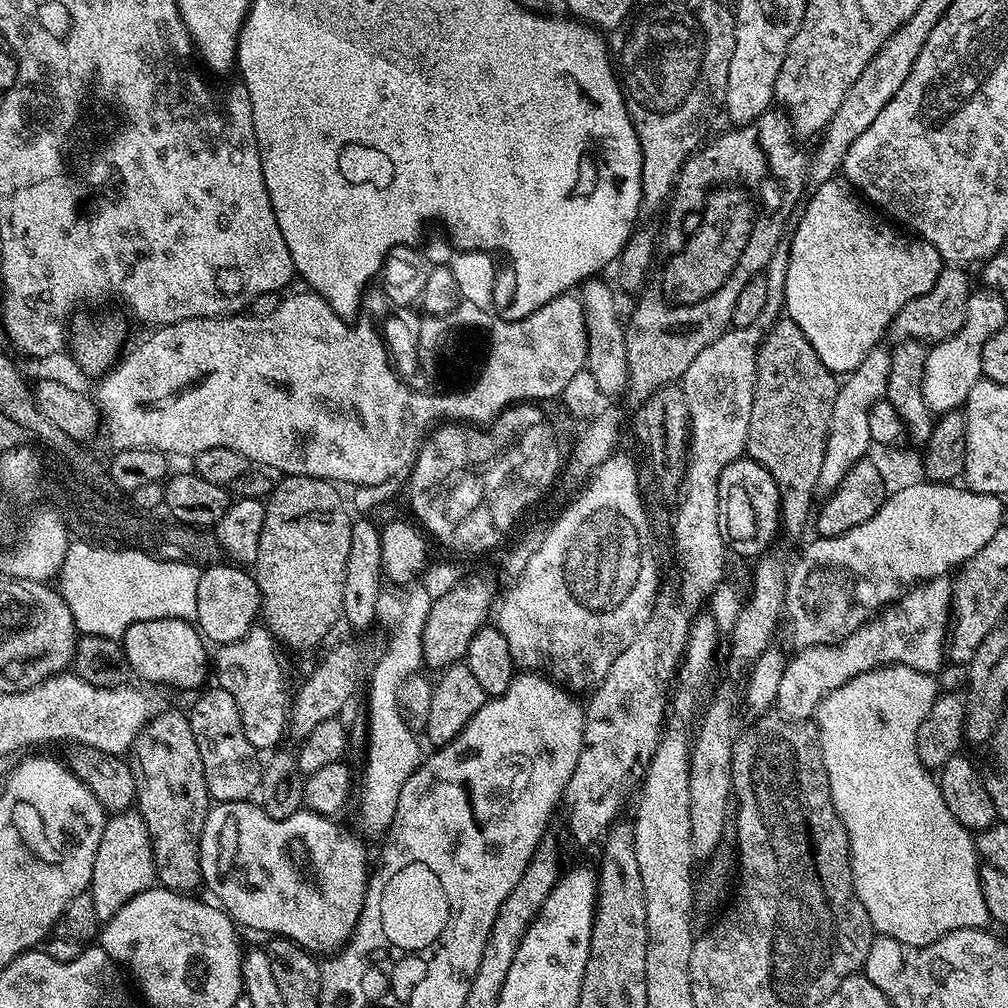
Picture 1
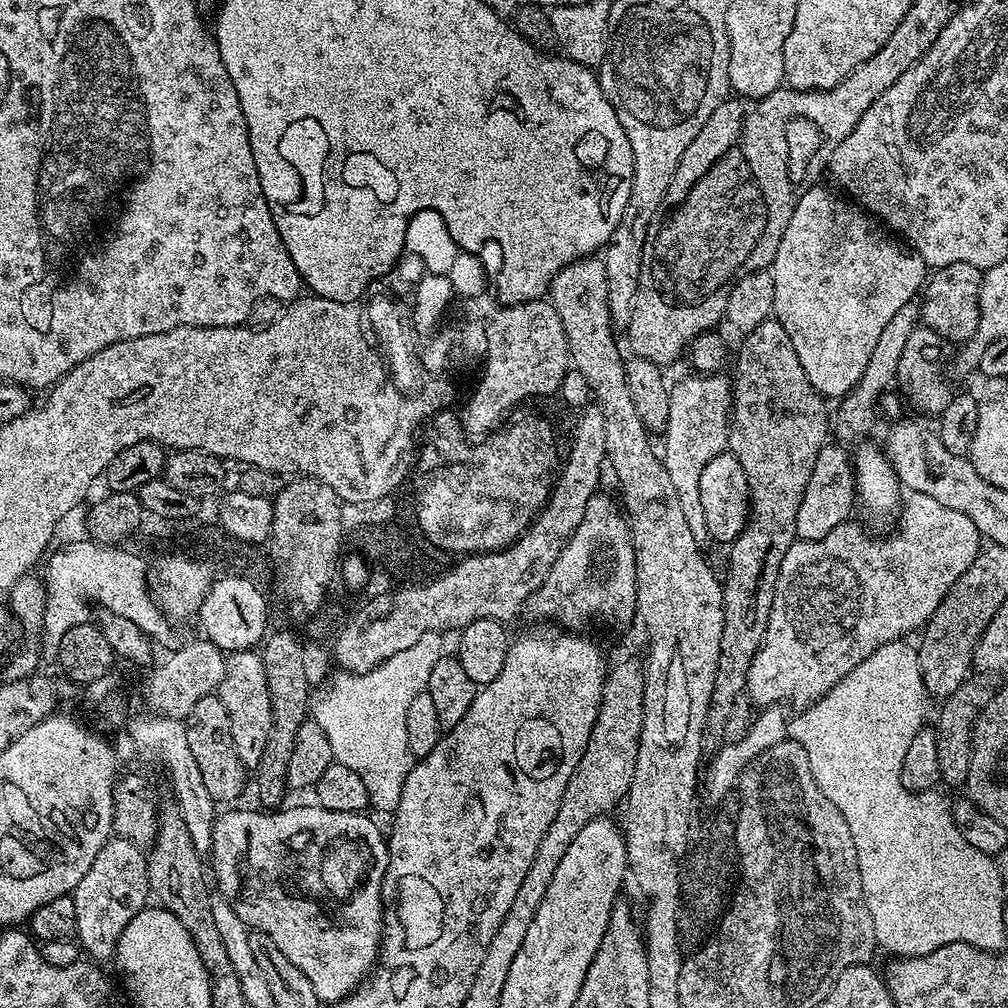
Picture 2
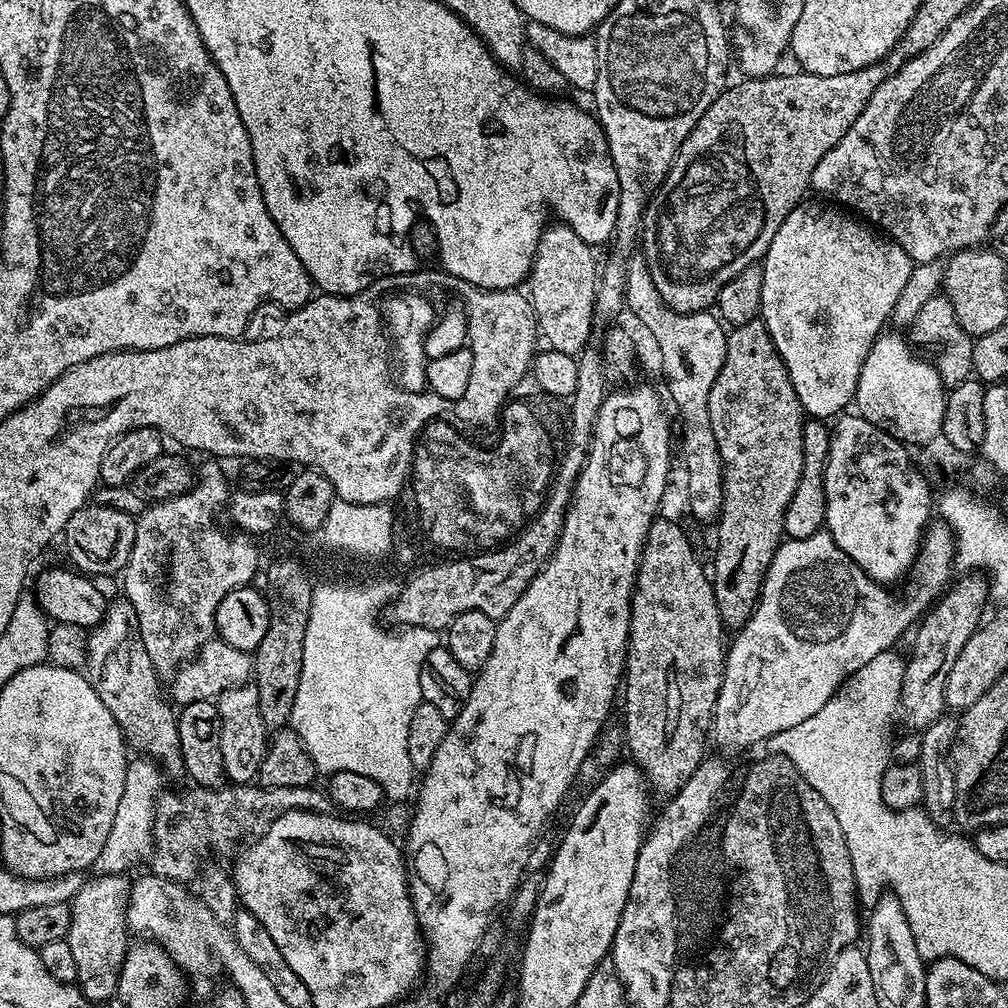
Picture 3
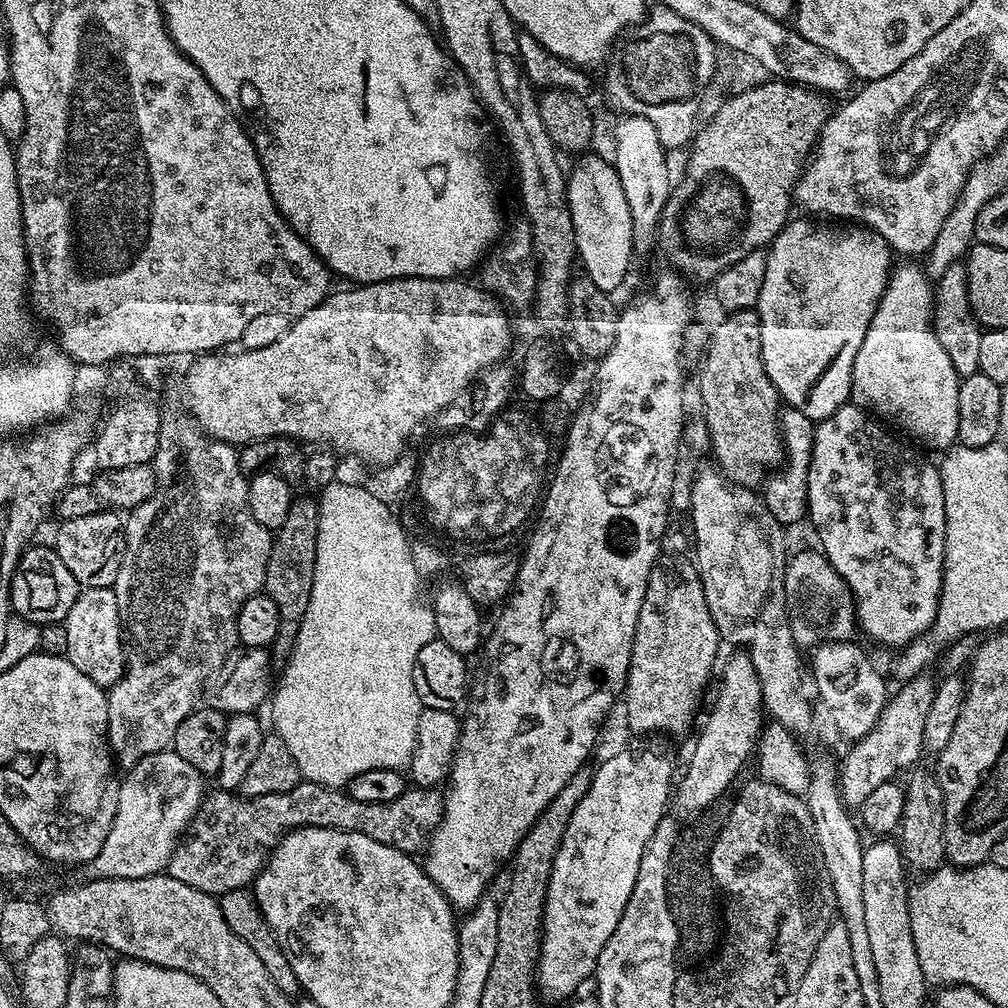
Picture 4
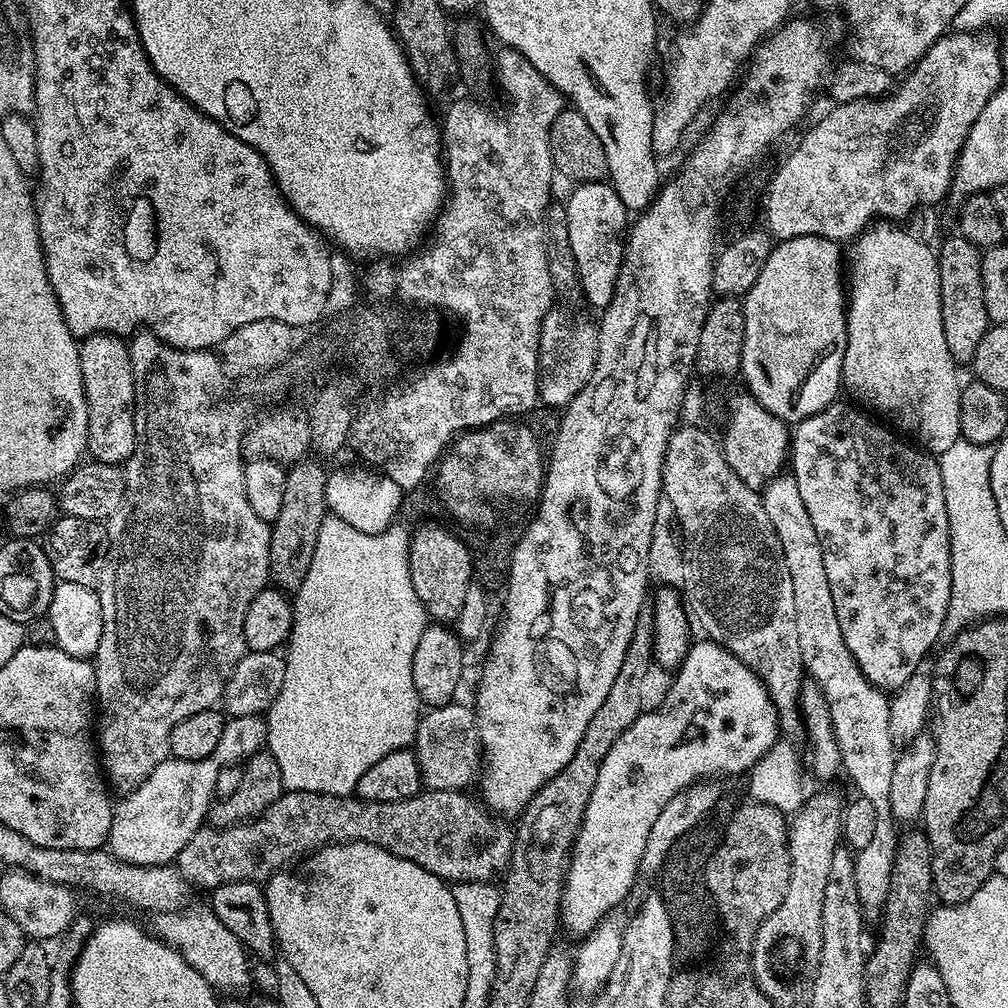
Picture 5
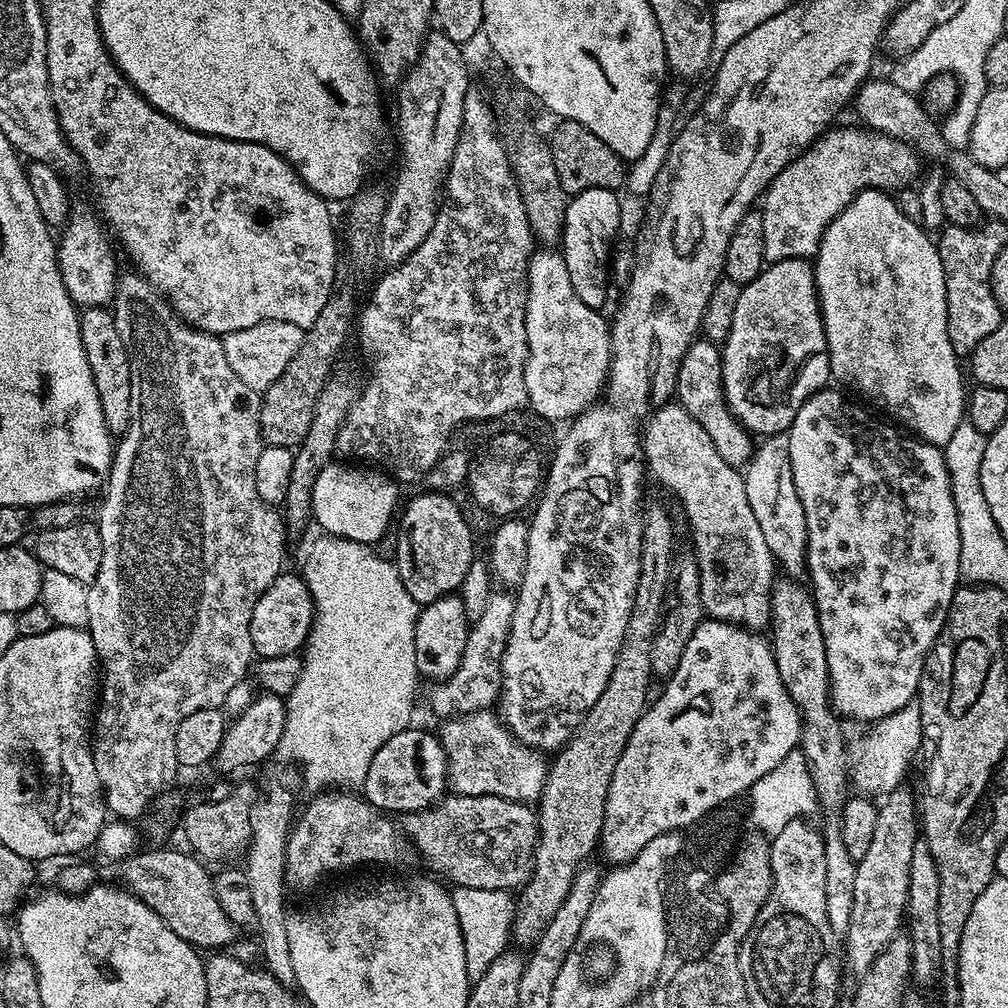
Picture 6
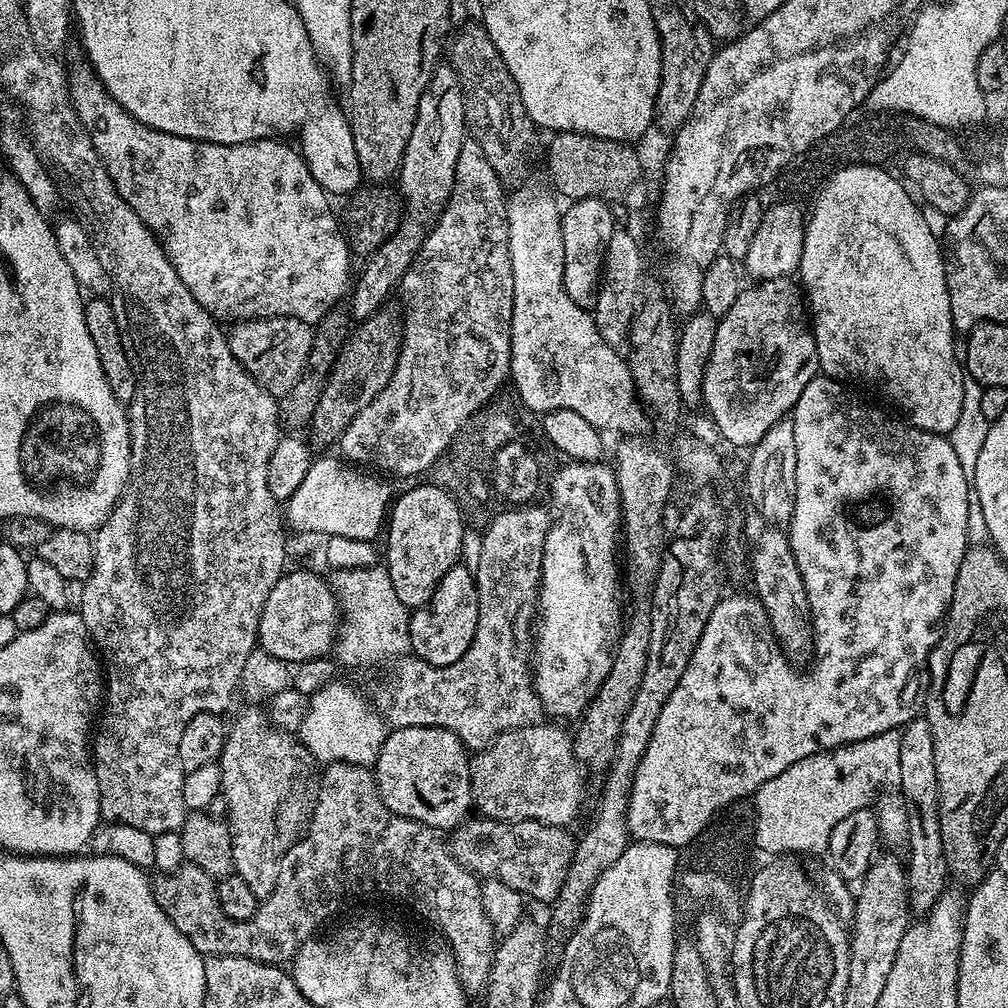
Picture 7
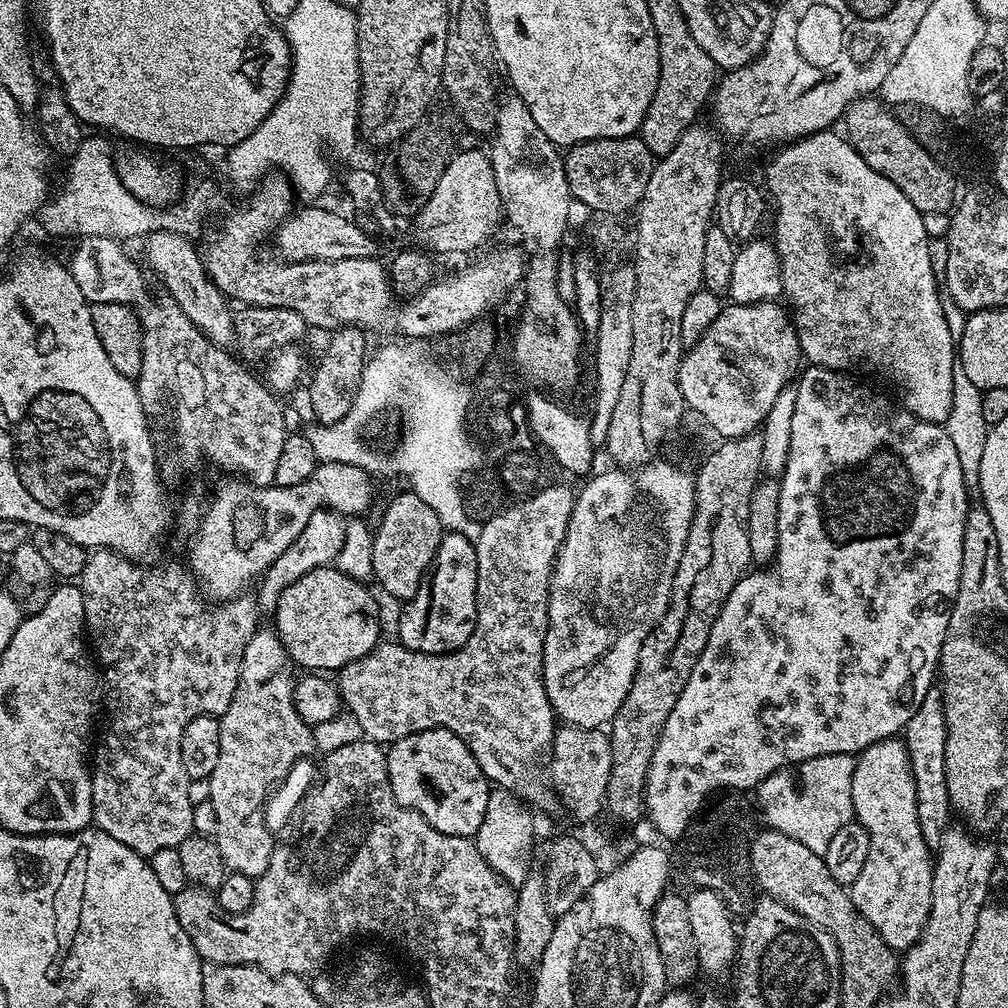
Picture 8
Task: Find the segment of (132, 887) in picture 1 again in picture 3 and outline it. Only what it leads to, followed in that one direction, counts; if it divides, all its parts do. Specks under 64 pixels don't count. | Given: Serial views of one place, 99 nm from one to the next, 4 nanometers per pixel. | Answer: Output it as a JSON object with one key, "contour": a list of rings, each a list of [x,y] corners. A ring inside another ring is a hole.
{"contour":[[[123,873],[93,875],[85,879],[78,894],[69,903],[71,924],[66,939],[73,952],[76,984],[88,998],[101,1004],[115,995],[130,947],[127,915],[132,884],[128,879]]]}

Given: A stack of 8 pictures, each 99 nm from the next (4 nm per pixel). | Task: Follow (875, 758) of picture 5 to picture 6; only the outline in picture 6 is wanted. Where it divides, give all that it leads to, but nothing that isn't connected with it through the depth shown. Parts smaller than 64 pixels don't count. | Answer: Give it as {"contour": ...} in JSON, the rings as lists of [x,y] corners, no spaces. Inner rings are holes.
{"contour":[[[787,433],[773,434],[761,442],[753,449],[753,455],[744,470],[746,498],[765,535],[766,546],[770,547],[772,557],[781,571],[791,579],[801,579],[807,571],[808,531],[801,498],[794,486],[789,438]]]}

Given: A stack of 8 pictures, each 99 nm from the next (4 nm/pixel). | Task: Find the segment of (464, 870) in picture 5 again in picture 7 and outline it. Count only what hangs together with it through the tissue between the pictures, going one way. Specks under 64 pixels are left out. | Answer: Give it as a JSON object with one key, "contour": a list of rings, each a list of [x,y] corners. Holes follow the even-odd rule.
{"contour":[[[469,818],[451,829],[450,847],[453,856],[462,862],[477,878],[500,880],[511,890],[523,893],[529,901],[541,900],[545,906],[551,905],[558,898],[562,884],[570,870],[572,855],[576,849],[574,836],[567,827],[555,828],[533,820],[490,820],[487,818]]]}

